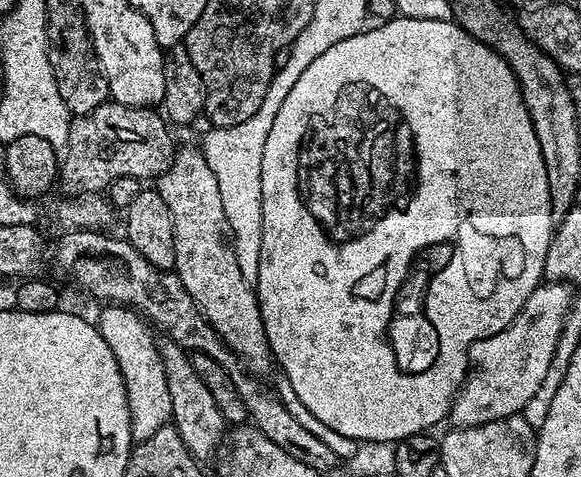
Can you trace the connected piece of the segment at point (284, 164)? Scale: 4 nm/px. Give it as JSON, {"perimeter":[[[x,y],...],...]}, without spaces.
{"perimeter":[[[396,16],[396,17],[393,17],[393,18],[392,18],[392,19],[390,19],[390,20],[389,20],[389,21],[382,21],[382,22],[381,22],[381,23],[380,23],[380,24],[377,24],[377,25],[375,25],[375,26],[377,26],[377,27],[375,27],[375,28],[374,28],[374,30],[373,30],[373,34],[372,34],[372,32],[371,32],[371,31],[369,31],[369,28],[365,28],[365,29],[362,29],[362,31],[361,31],[361,33],[360,33],[360,34],[356,34],[356,35],[355,35],[355,36],[351,36],[351,37],[350,37],[350,38],[349,38],[349,40],[339,40],[339,44],[335,44],[335,48],[334,48],[334,49],[333,49],[333,50],[328,50],[328,51],[327,51],[327,52],[323,52],[323,56],[315,56],[315,61],[313,61],[313,62],[312,62],[312,63],[311,63],[311,64],[310,64],[310,66],[308,66],[308,68],[306,68],[306,70],[305,70],[305,71],[304,71],[304,72],[303,72],[303,74],[302,74],[302,75],[301,75],[301,76],[299,76],[299,80],[295,80],[295,84],[294,84],[294,85],[293,85],[293,86],[292,86],[292,87],[291,87],[291,92],[287,92],[287,100],[283,100],[283,104],[279,104],[279,112],[278,112],[278,113],[277,113],[277,115],[276,115],[276,116],[275,116],[275,120],[274,120],[274,121],[273,121],[273,123],[272,123],[272,124],[271,124],[271,132],[267,132],[267,144],[263,144],[263,176],[262,176],[262,177],[261,177],[261,183],[262,183],[262,184],[263,184],[263,248],[262,248],[262,249],[261,249],[261,251],[260,251],[260,252],[259,252],[259,276],[258,276],[258,277],[257,277],[257,280],[256,280],[256,283],[255,283],[255,293],[256,293],[256,296],[257,296],[257,303],[258,303],[258,304],[259,304],[259,308],[260,308],[260,309],[261,309],[261,319],[262,319],[262,320],[263,320],[263,328],[264,328],[264,329],[265,329],[265,335],[266,335],[266,336],[267,336],[267,340],[268,340],[268,341],[269,341],[269,352],[270,352],[270,355],[271,355],[271,358],[272,358],[272,361],[273,361],[273,362],[274,362],[274,363],[276,363],[276,365],[277,365],[277,362],[278,362],[278,364],[279,364],[279,365],[281,365],[281,367],[279,367],[279,370],[280,370],[280,373],[283,373],[283,374],[285,374],[285,375],[286,375],[286,376],[287,376],[287,380],[291,380],[291,388],[295,388],[295,396],[299,396],[299,400],[301,400],[301,401],[302,401],[302,402],[303,402],[303,405],[304,405],[304,407],[306,407],[306,408],[307,408],[307,409],[308,409],[308,411],[310,411],[310,412],[311,412],[311,415],[312,415],[312,416],[315,416],[315,420],[316,420],[316,421],[322,421],[322,422],[324,422],[324,424],[327,424],[327,426],[328,426],[328,427],[329,427],[329,428],[331,428],[331,429],[332,429],[332,431],[334,431],[334,432],[339,432],[339,434],[340,434],[340,436],[347,436],[347,437],[351,437],[351,438],[353,438],[353,439],[354,439],[354,441],[356,441],[356,442],[357,442],[357,443],[360,443],[360,442],[365,442],[365,441],[389,441],[389,442],[393,442],[393,443],[398,443],[398,442],[400,442],[400,441],[401,441],[401,439],[403,439],[403,438],[406,438],[406,437],[407,437],[407,436],[409,436],[409,435],[411,435],[411,434],[424,434],[424,433],[426,433],[426,432],[427,432],[427,431],[430,431],[430,430],[431,430],[431,429],[432,429],[432,428],[433,428],[433,427],[430,427],[430,426],[433,426],[433,425],[435,425],[435,424],[436,424],[436,422],[437,422],[437,418],[441,418],[441,420],[445,420],[445,419],[448,419],[448,416],[449,416],[449,409],[451,409],[451,408],[452,408],[452,406],[453,406],[453,399],[454,399],[454,398],[456,398],[456,397],[457,397],[457,391],[458,391],[458,390],[460,390],[460,389],[461,389],[461,386],[462,386],[462,384],[464,384],[464,383],[465,383],[465,380],[466,380],[466,377],[467,377],[467,375],[468,375],[468,373],[469,373],[469,371],[470,371],[470,369],[471,369],[471,363],[470,363],[470,360],[469,360],[469,349],[471,349],[471,348],[472,348],[472,346],[474,346],[474,344],[476,344],[476,343],[477,343],[477,342],[478,342],[478,341],[479,341],[479,340],[481,340],[481,339],[482,339],[482,338],[486,338],[486,337],[487,337],[487,336],[495,336],[495,332],[503,332],[503,328],[507,328],[507,324],[511,324],[511,320],[515,320],[515,316],[516,316],[516,315],[517,315],[517,313],[518,313],[518,312],[519,312],[519,308],[523,308],[523,304],[527,304],[527,296],[531,296],[531,292],[535,292],[535,288],[536,288],[536,287],[537,287],[537,286],[539,286],[539,285],[542,285],[542,282],[543,282],[543,279],[544,279],[544,278],[545,278],[545,261],[546,261],[546,260],[547,260],[547,248],[548,248],[548,247],[549,247],[549,245],[550,245],[550,244],[551,244],[551,240],[552,240],[552,239],[553,239],[553,236],[554,236],[554,233],[555,233],[555,219],[554,219],[554,216],[553,216],[553,209],[552,209],[552,208],[551,208],[551,192],[547,192],[547,168],[543,168],[543,152],[539,152],[539,139],[537,139],[537,137],[536,137],[536,136],[535,136],[535,128],[534,128],[534,127],[533,127],[533,125],[532,125],[532,124],[531,124],[531,116],[527,116],[527,108],[526,108],[526,107],[525,107],[525,105],[524,105],[524,104],[523,104],[523,100],[522,100],[522,99],[521,99],[521,97],[520,97],[520,96],[521,96],[521,86],[520,86],[520,84],[519,84],[519,83],[518,83],[518,82],[517,82],[517,78],[516,78],[516,76],[514,76],[514,75],[513,75],[513,73],[512,73],[512,72],[511,72],[511,68],[510,68],[510,67],[509,67],[509,66],[507,66],[507,65],[504,65],[504,64],[503,64],[503,63],[502,63],[502,61],[501,61],[501,59],[500,59],[500,58],[498,58],[498,57],[496,57],[496,56],[495,56],[495,55],[494,55],[494,53],[493,53],[493,51],[492,51],[492,50],[487,50],[487,49],[485,49],[485,45],[484,45],[484,44],[483,44],[483,43],[482,43],[482,42],[480,42],[480,41],[479,41],[479,40],[475,40],[475,39],[474,39],[474,38],[470,38],[470,37],[469,37],[469,34],[468,34],[468,33],[467,33],[467,31],[465,31],[465,29],[463,29],[463,27],[462,27],[462,26],[459,26],[459,25],[457,25],[457,23],[456,23],[456,22],[454,22],[454,21],[452,21],[452,20],[450,20],[450,21],[446,21],[446,22],[445,22],[445,21],[443,21],[443,20],[419,20],[419,19],[411,19],[411,18],[405,18],[405,17],[402,17],[402,16]]]}

